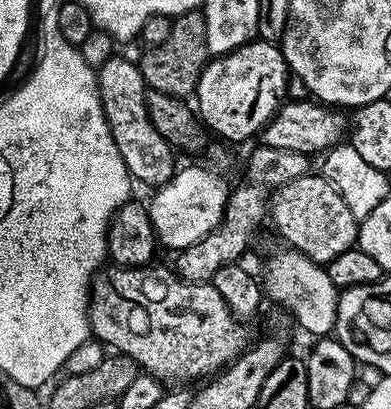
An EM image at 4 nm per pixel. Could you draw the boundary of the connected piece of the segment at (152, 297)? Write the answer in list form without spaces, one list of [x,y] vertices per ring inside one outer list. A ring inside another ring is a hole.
[[[110,264],[97,270],[93,284],[89,286],[89,328],[92,336],[110,350],[130,357],[144,372],[162,383],[193,383],[189,381],[197,381],[200,377],[212,378],[245,352],[251,341],[249,333],[212,283],[185,281],[170,266],[168,269],[157,264]]]

